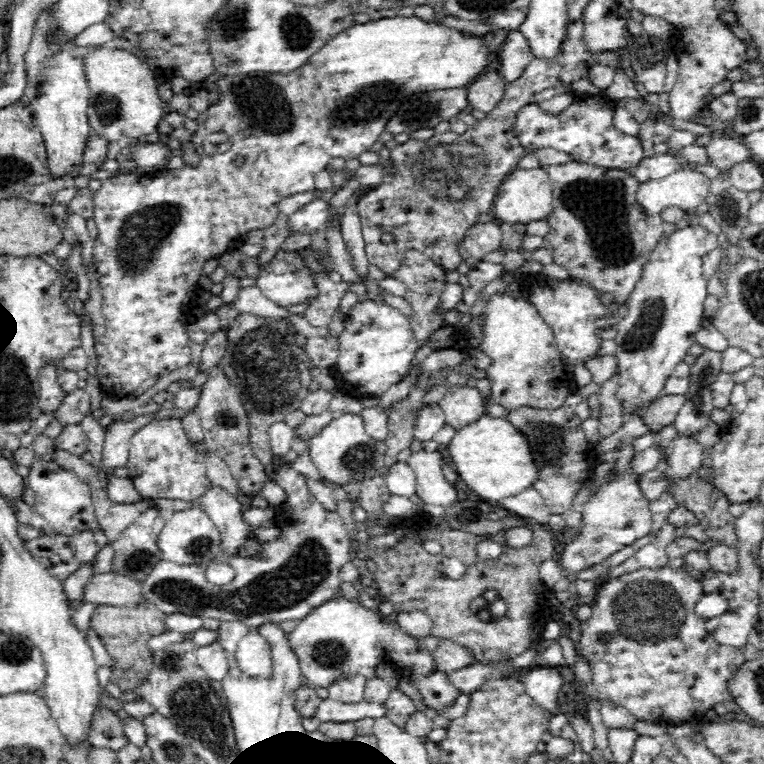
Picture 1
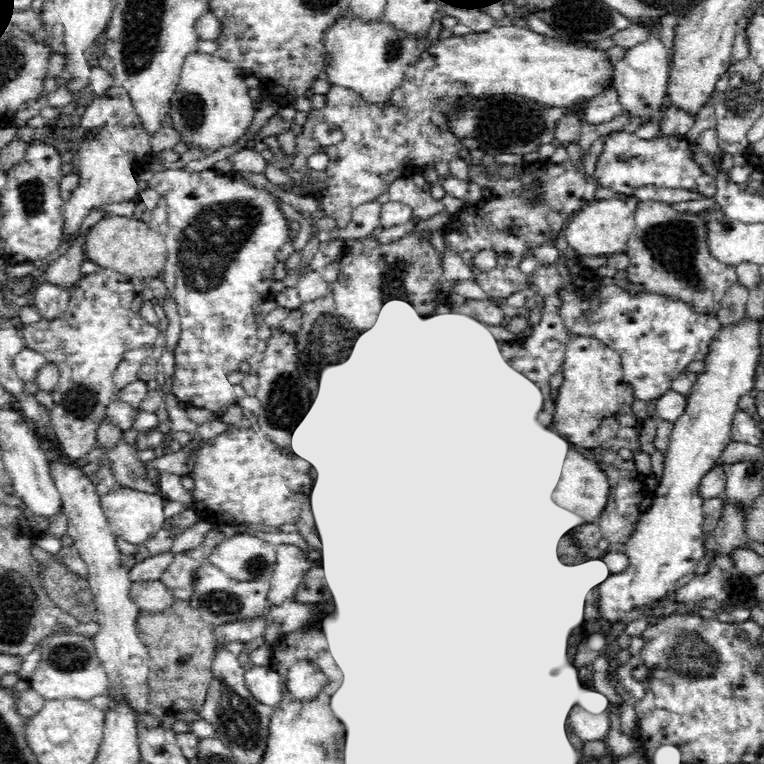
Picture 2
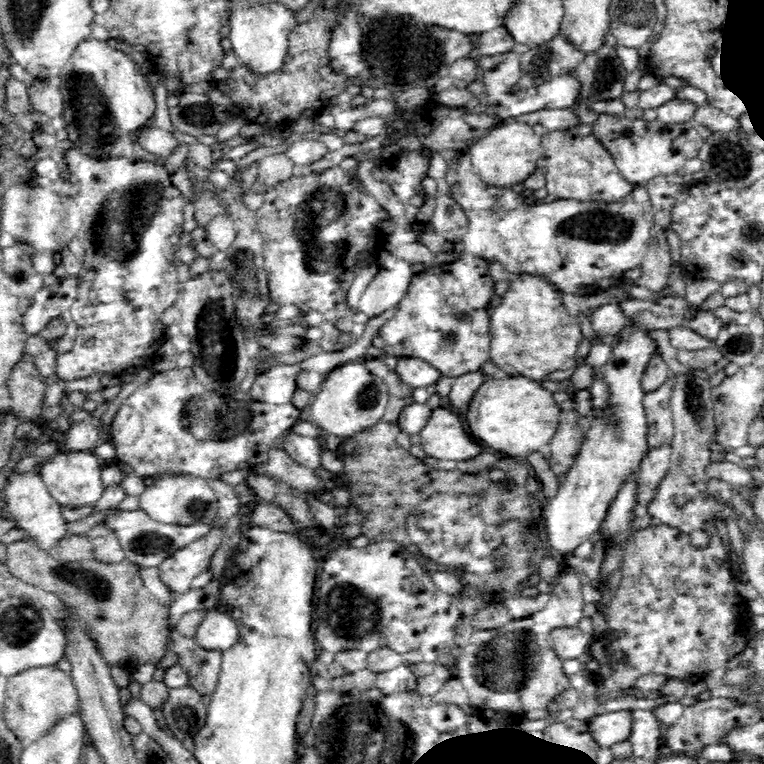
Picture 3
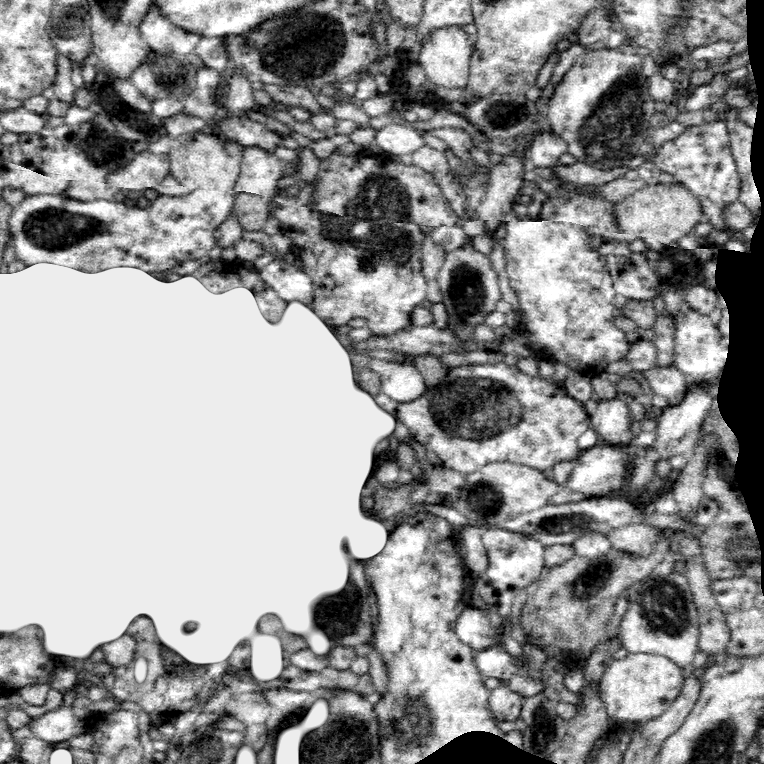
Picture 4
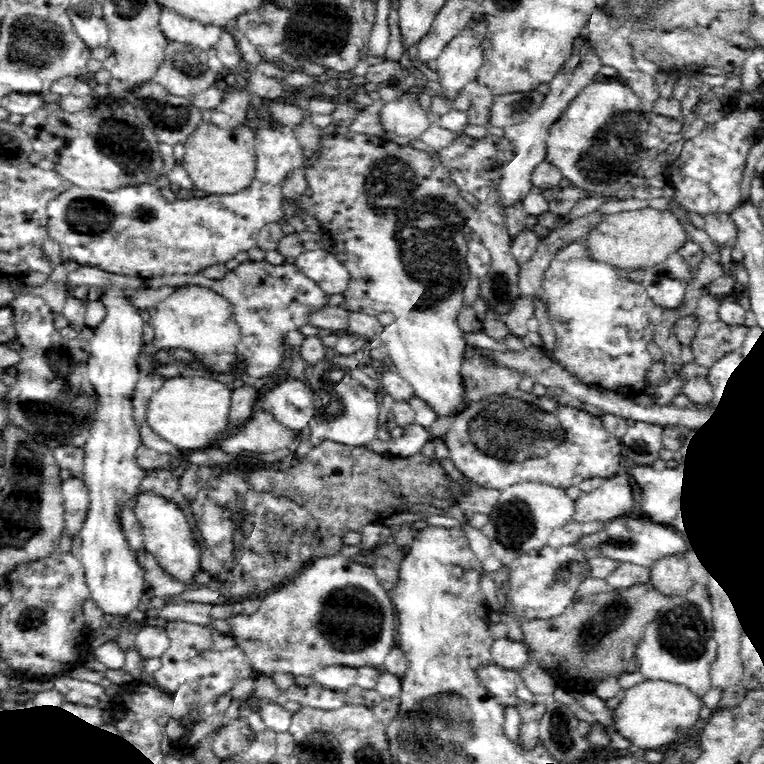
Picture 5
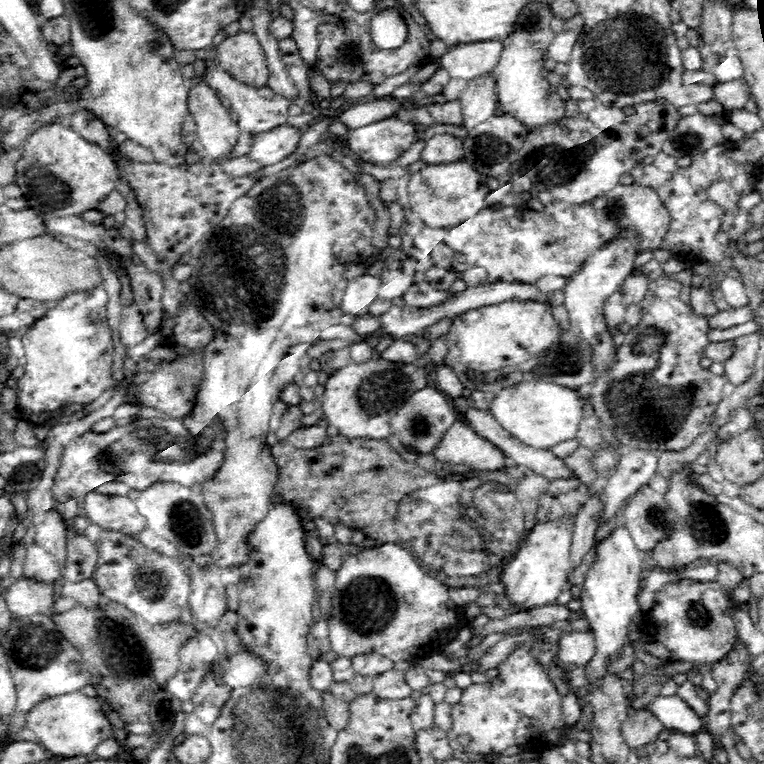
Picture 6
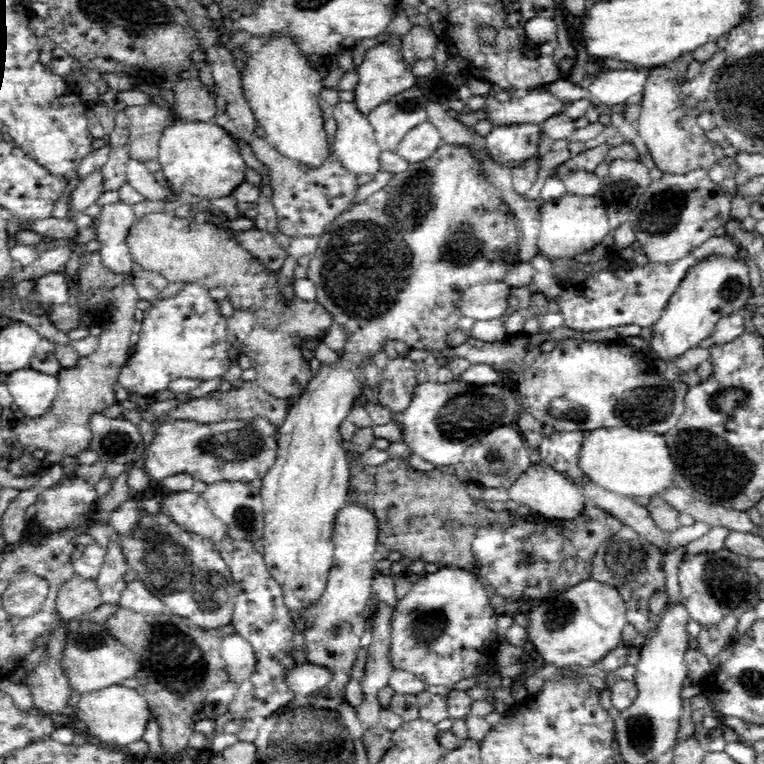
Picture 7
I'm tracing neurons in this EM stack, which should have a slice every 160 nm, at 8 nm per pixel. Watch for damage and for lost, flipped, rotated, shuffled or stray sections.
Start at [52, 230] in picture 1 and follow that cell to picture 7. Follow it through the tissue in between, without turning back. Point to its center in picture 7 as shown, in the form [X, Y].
[183, 249]

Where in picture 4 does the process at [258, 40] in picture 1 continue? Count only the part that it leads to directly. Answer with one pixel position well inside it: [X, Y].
[444, 53]

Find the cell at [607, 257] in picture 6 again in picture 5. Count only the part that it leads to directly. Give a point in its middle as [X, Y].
[110, 473]

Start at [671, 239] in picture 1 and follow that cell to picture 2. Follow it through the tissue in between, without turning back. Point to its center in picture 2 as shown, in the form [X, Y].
[668, 541]

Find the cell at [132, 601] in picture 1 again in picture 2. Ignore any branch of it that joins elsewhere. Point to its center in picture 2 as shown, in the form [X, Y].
[155, 597]

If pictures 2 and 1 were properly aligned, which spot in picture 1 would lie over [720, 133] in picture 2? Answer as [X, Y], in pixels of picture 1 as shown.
[632, 92]

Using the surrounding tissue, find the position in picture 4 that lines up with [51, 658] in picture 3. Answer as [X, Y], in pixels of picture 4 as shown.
[640, 644]

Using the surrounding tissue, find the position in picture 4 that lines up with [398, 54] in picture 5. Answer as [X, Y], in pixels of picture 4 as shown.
[383, 62]

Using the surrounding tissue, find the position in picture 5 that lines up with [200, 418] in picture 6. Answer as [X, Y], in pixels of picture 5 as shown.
[469, 400]

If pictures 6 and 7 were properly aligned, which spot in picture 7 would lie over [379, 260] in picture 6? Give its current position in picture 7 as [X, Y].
[499, 274]

